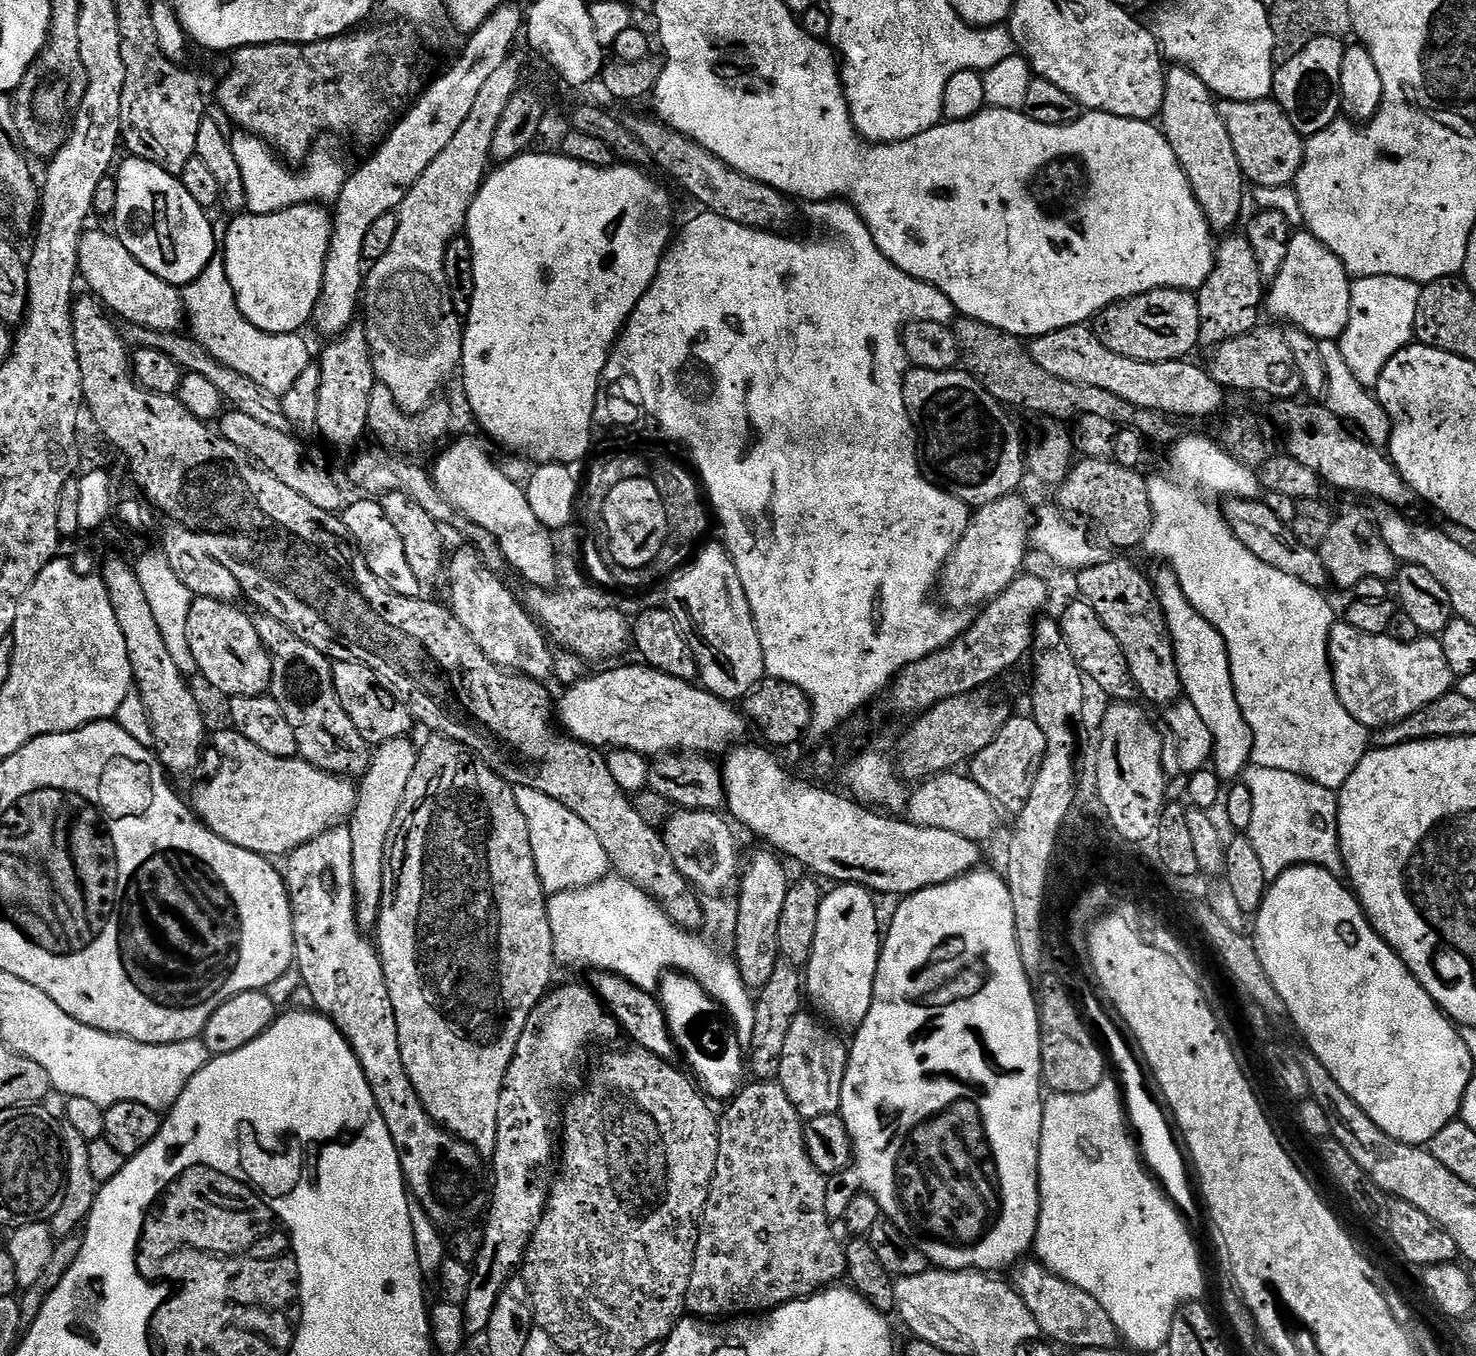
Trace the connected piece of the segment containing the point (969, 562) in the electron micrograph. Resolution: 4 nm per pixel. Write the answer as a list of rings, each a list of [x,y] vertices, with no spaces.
[[[1012,493],[1002,497],[998,502],[986,503],[977,507],[969,517],[966,534],[958,542],[958,546],[952,552],[952,557],[944,564],[944,571],[940,573],[938,581],[939,595],[944,595],[943,603],[949,609],[960,608],[979,609],[990,600],[1002,594],[1002,590],[1009,588],[1016,577],[1021,575],[1024,559],[1030,549],[1031,528],[1034,523],[1034,514],[1027,502],[1020,494]]]

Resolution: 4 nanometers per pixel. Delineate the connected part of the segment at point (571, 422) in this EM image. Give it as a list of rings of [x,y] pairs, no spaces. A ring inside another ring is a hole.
[[[529,150],[518,158],[503,161],[503,163],[497,167],[500,168],[497,172],[496,169],[489,171],[468,211],[466,239],[470,242],[472,253],[474,254],[474,294],[472,295],[472,308],[468,311],[464,326],[464,358],[462,361],[462,376],[464,372],[464,396],[468,399],[468,404],[472,407],[472,412],[476,415],[477,422],[484,427],[485,434],[493,436],[498,443],[505,444],[510,451],[521,452],[522,455],[529,456],[530,459],[536,460],[535,462],[551,462],[554,464],[576,466],[576,463],[578,463],[592,448],[592,432],[594,433],[592,419],[594,418],[596,399],[598,398],[598,390],[600,389],[600,379],[608,367],[608,357],[611,356],[612,349],[617,347],[617,341],[620,339],[620,335],[624,331],[625,325],[628,323],[634,306],[638,306],[642,294],[646,294],[646,290],[654,282],[658,266],[662,262],[664,253],[668,250],[670,241],[673,239],[672,196],[654,177],[647,176],[647,174],[644,173],[645,169],[640,166],[617,162],[613,164],[611,168],[595,168],[594,166],[586,166],[582,162],[574,162],[574,158],[566,158],[562,154],[557,154],[555,151],[553,151],[554,153],[536,151],[537,150]]]

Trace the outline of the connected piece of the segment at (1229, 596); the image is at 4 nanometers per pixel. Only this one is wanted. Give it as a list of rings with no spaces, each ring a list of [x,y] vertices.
[[[1168,476],[1151,477],[1148,480],[1148,493],[1150,494],[1150,506],[1152,507],[1152,535],[1150,545],[1156,552],[1161,552],[1169,560],[1171,571],[1176,573],[1182,590],[1186,598],[1194,606],[1194,610],[1201,612],[1207,620],[1216,627],[1222,634],[1222,638],[1228,647],[1228,657],[1232,667],[1232,681],[1236,691],[1236,701],[1238,706],[1242,706],[1244,720],[1250,726],[1252,735],[1252,758],[1251,763],[1258,768],[1269,768],[1270,770],[1290,770],[1290,774],[1305,776],[1307,780],[1318,782],[1318,786],[1326,786],[1333,790],[1339,790],[1354,774],[1354,766],[1362,762],[1362,758],[1370,750],[1370,732],[1364,725],[1356,721],[1342,706],[1342,702],[1336,693],[1336,687],[1332,681],[1332,665],[1328,662],[1328,639],[1333,624],[1337,623],[1338,616],[1332,613],[1332,604],[1324,597],[1325,593],[1318,588],[1306,586],[1306,582],[1298,582],[1298,578],[1290,578],[1290,574],[1282,574],[1282,570],[1274,570],[1274,566],[1268,566],[1262,562],[1247,548],[1237,536],[1228,521],[1224,518],[1224,513],[1219,507],[1207,504],[1198,493],[1192,488],[1187,488],[1184,484],[1179,484],[1176,480],[1171,480]]]

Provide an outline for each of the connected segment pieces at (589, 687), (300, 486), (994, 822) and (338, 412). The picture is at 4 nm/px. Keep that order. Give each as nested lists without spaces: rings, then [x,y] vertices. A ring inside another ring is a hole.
[[[639,667],[616,668],[597,676],[588,674],[571,685],[565,691],[568,693],[558,700],[558,720],[563,731],[571,739],[581,740],[597,750],[625,748],[649,758],[669,752],[723,753],[733,742],[745,739],[745,713],[735,712],[729,701],[721,700],[703,686],[662,674],[656,668]]]
[[[228,410],[218,421],[218,431],[226,438],[226,442],[234,442],[238,450],[242,450],[251,460],[255,460],[260,467],[265,468],[274,478],[286,482],[290,490],[295,490],[306,498],[306,502],[314,502],[318,510],[339,513],[345,507],[344,492],[338,481],[332,477],[332,472],[297,438],[291,431],[282,431],[266,426],[247,414],[235,410]]]
[[[959,771],[942,772],[935,776],[929,776],[927,780],[919,785],[917,792],[913,791],[908,799],[906,809],[907,819],[918,826],[926,826],[934,830],[950,830],[950,834],[962,834],[962,838],[970,838],[977,842],[985,842],[996,832],[996,827],[1000,824],[1001,809],[995,800],[990,798],[990,794],[986,794],[986,790],[982,790],[982,786],[978,786],[978,782],[974,782],[971,775],[964,774],[959,776]]]
[[[353,326],[329,344],[332,345],[318,357],[322,386],[318,390],[318,422],[315,431],[321,432],[336,448],[355,449],[355,444],[368,432],[370,394],[378,383],[368,335],[363,327]]]

